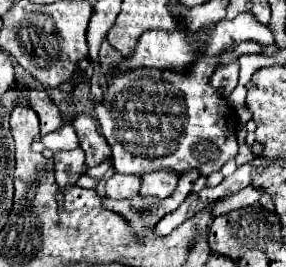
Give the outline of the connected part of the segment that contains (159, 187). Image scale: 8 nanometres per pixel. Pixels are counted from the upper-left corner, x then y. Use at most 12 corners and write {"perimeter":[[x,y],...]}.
{"perimeter":[[176,171],[142,173],[140,195],[166,199],[178,185]]}

